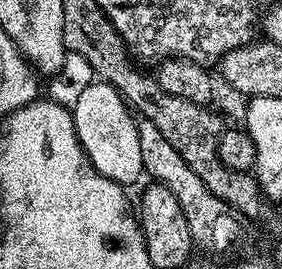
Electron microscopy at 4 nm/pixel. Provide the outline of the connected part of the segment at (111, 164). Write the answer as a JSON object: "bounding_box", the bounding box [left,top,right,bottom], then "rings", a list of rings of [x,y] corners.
{"bounding_box":[71,80,144,187],"rings":[[[96,80],[81,93],[71,112],[78,139],[95,171],[124,187],[130,187],[142,177],[144,167],[137,121],[126,99],[115,87]]]}

